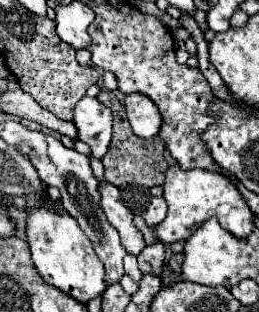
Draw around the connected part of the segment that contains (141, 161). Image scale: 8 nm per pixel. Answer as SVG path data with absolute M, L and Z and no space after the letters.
M103 90L99 92L99 102L103 102L105 106L111 108L113 112L113 142L109 146L109 152L105 154L103 158L103 166L105 166L105 178L115 184L115 186L125 186L125 184L139 184L139 186L145 186L145 188L153 188L157 184L163 184L163 178L165 178L165 170L167 170L167 162L163 158L163 152L165 152L165 144L163 140L145 140L145 138L139 138L133 134L129 122L127 122L127 116L125 116L125 106L117 100L117 96L109 90Z

